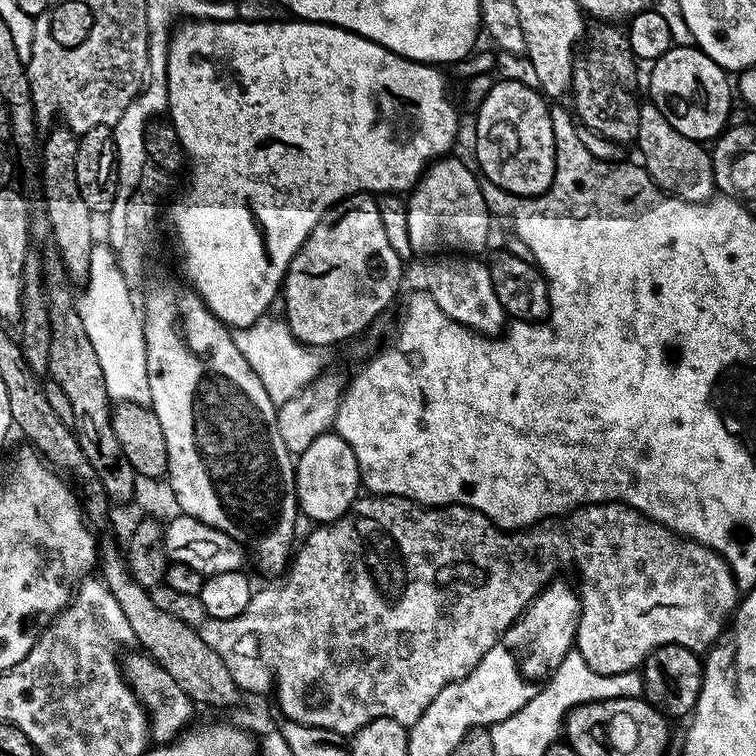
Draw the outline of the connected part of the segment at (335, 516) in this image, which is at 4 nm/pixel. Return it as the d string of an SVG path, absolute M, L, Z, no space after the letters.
M334 430L323 432L310 446L306 446L304 452L299 453L295 461L296 466L296 502L301 513L304 512L310 519L316 520L317 525L331 524L340 519L358 499L361 491L360 471L358 470L358 458L354 458L354 450Z

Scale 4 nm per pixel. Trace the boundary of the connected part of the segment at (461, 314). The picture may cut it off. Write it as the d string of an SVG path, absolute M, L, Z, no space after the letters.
M452 254L449 257L441 264L429 266L422 284L423 291L429 292L434 302L438 302L442 314L466 326L471 332L493 338L501 335L506 328L506 313L502 302L498 302L498 294L494 294L494 282L490 278L488 264L468 254Z

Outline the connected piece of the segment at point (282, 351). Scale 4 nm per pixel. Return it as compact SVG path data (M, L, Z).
M265 318L254 322L248 328L235 329L234 335L238 350L242 350L242 358L246 358L246 362L250 362L250 370L254 370L258 378L262 378L266 394L270 394L277 406L298 394L301 388L321 375L321 353L317 349L309 348L307 344L298 342L298 338L294 338L283 319Z

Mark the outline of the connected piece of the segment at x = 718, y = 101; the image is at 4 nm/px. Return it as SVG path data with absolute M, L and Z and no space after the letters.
M673 46L666 54L658 57L651 68L652 73L648 76L648 92L652 95L649 96L651 103L656 104L658 110L662 110L666 122L670 122L670 126L674 126L678 134L686 134L686 138L691 140L712 142L721 132L725 131L727 114L734 105L734 92L733 89L732 92L728 89L729 77L724 69L719 68L701 48Z

